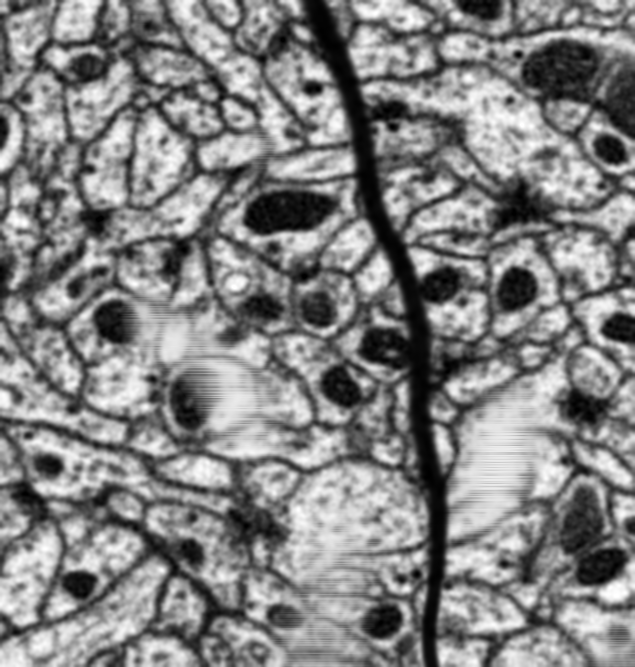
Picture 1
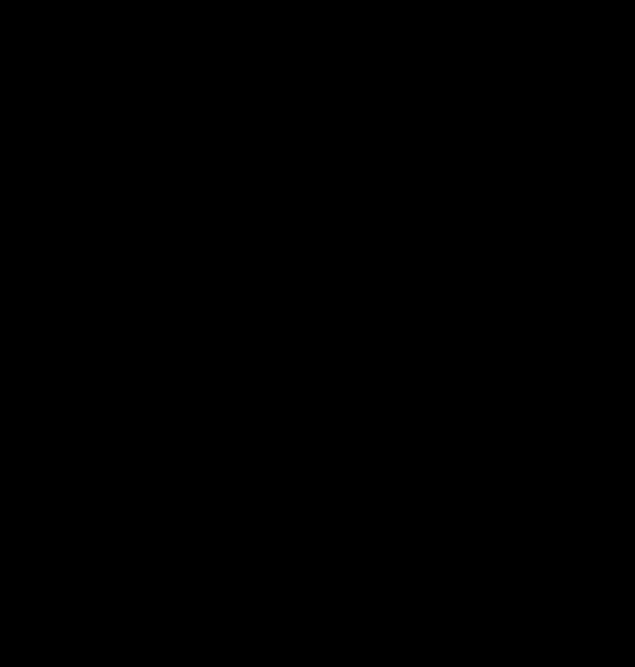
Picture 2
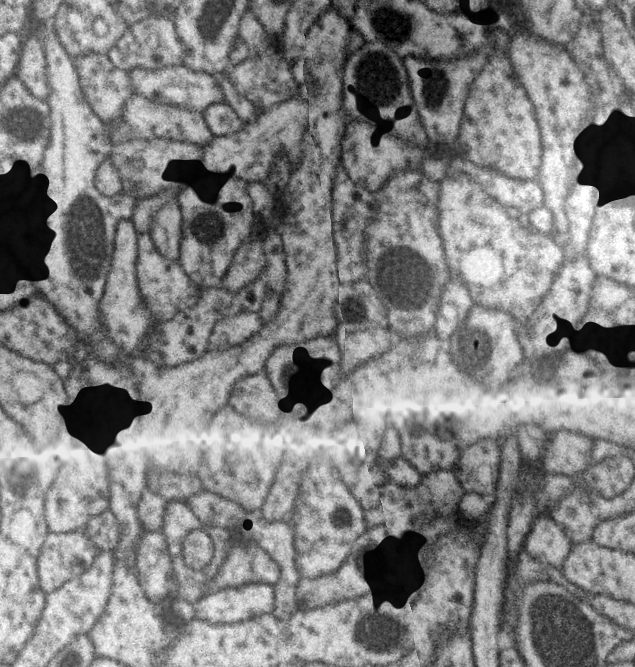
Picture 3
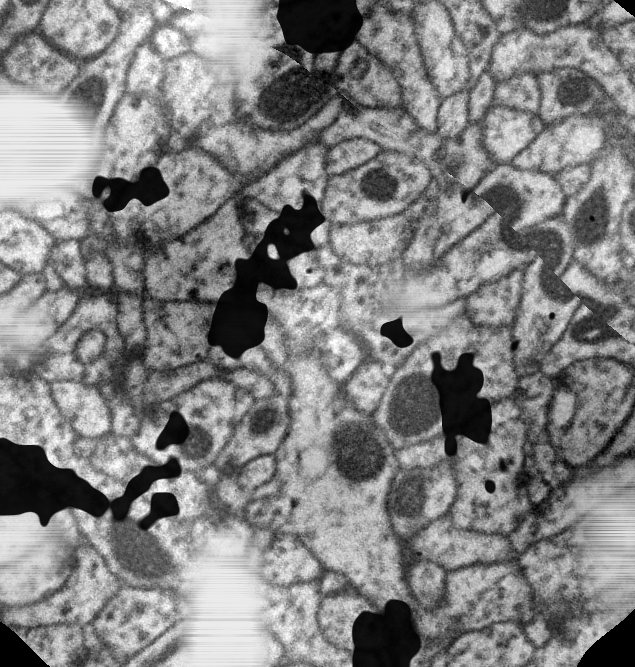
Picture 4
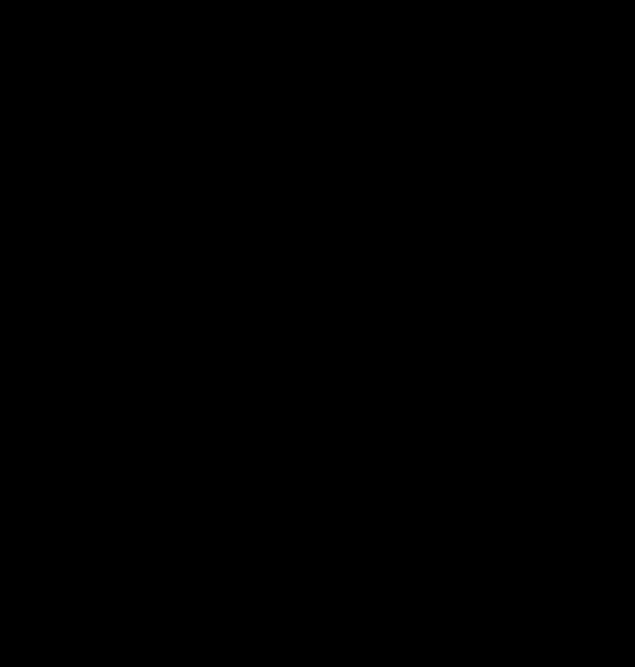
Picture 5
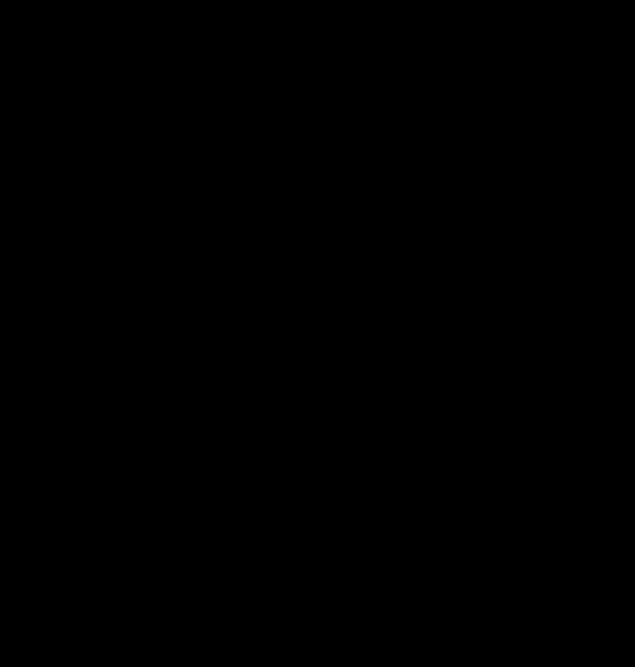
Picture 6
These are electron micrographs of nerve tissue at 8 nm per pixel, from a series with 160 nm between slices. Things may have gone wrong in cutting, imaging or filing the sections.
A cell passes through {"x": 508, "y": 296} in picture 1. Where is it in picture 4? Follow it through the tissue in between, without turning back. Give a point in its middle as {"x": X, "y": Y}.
{"x": 367, "y": 79}

